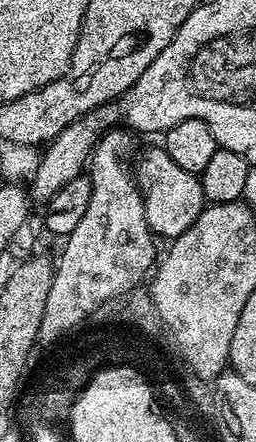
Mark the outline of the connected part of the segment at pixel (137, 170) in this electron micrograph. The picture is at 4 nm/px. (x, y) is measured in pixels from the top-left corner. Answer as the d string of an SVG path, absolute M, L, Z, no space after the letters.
M165 146L150 147L135 162L132 167L132 174L138 183L138 191L142 194L144 201L144 217L148 221L150 230L155 236L166 238L166 241L177 239L180 233L184 233L196 221L196 217L200 217L202 208L207 206L208 200L206 194L202 192L202 180L199 176L188 173L188 169L180 169L180 165L176 165L176 161L172 161L172 157L168 157Z

